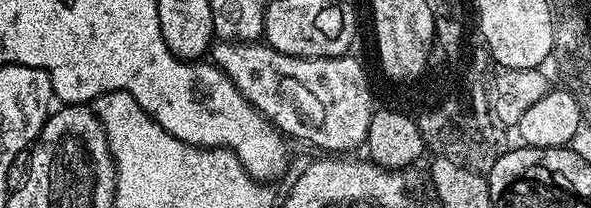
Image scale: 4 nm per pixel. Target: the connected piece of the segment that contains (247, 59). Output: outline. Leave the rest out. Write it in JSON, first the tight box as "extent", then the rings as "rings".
{"extent":[208,40,374,155],"rings":[[[215,40],[208,50],[209,60],[227,73],[232,84],[242,92],[275,129],[287,138],[307,141],[330,155],[346,155],[360,149],[366,141],[371,115],[374,110],[368,77],[361,63],[352,55],[345,57],[293,57],[276,51],[271,45],[252,41]]]}

